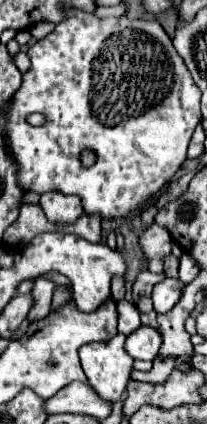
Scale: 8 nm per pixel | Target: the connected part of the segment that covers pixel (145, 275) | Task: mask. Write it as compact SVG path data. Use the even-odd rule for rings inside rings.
M143 270L139 276L137 276L137 280L135 280L135 284L133 284L133 302L135 304L139 304L139 300L141 298L145 298L145 296L151 296L151 290L153 290L153 286L157 284L157 282L161 282L165 276L161 274L151 274L149 270Z

